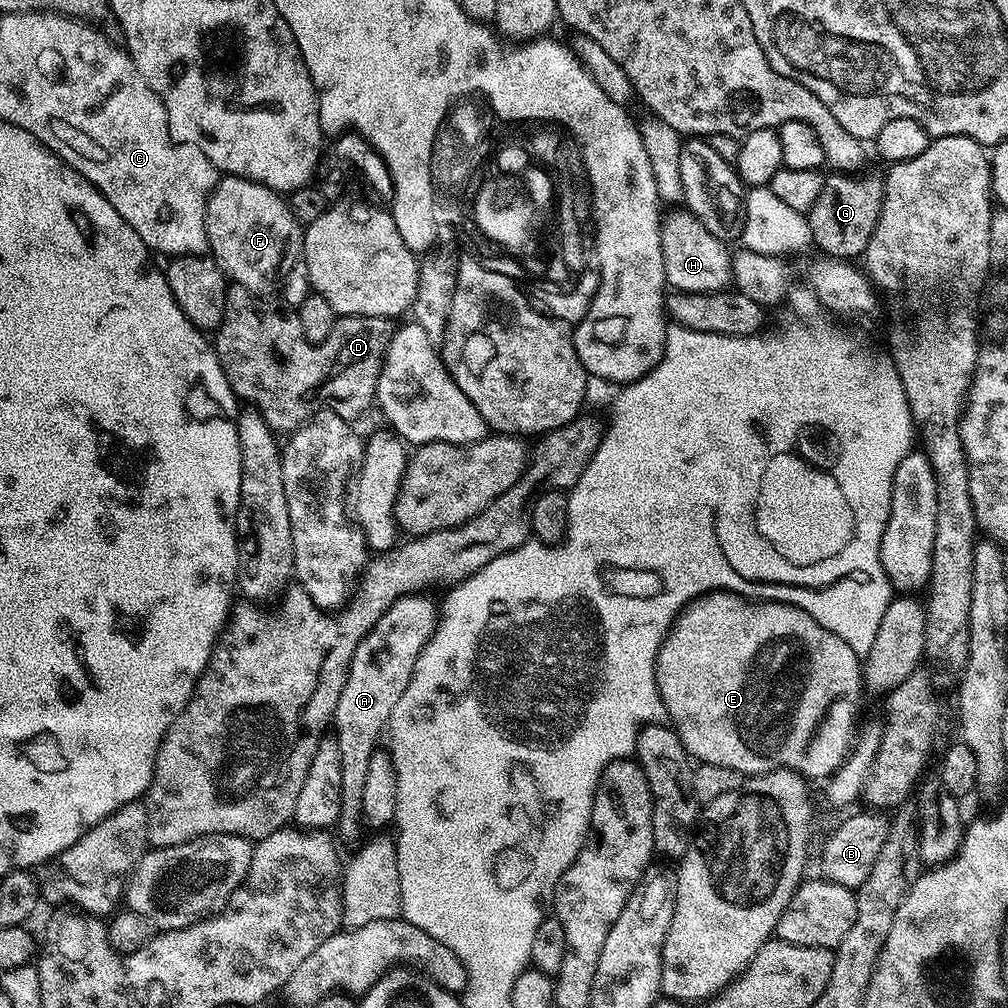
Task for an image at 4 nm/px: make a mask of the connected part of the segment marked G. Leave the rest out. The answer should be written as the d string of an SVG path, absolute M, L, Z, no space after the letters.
M832 174L825 179L822 194L814 201L814 206L806 213L812 243L818 249L840 262L863 257L870 238L876 229L880 217L880 207L884 201L883 179L868 176L865 180L856 180L852 174Z

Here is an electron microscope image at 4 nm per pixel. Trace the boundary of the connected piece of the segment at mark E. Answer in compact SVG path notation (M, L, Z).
M713 590L703 596L697 596L695 600L691 601L672 621L672 626L668 630L668 635L665 636L663 642L660 643L660 648L656 654L655 664L655 678L656 689L659 692L659 699L664 704L664 712L666 716L669 716L671 727L679 734L680 740L684 743L684 748L688 752L689 757L693 761L702 764L713 764L714 766L726 766L730 770L738 770L742 774L759 774L762 772L770 772L777 768L783 768L790 762L796 762L796 750L802 750L806 752L808 750L808 743L810 742L811 735L816 730L821 717L823 717L825 711L829 706L837 701L855 701L857 699L856 694L859 690L862 690L862 660L861 657L854 654L854 650L850 650L850 646L846 646L846 642L842 642L842 638L838 638L838 634L834 634L830 630L826 630L822 626L818 626L818 622L814 622L814 618L810 614L806 614L800 608L797 608L795 604L781 604L779 602L753 602L751 599L745 598L735 592L729 592L727 590Z

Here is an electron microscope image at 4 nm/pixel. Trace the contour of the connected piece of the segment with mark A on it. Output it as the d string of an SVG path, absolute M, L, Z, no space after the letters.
M420 594L403 596L392 603L382 618L378 618L366 638L362 638L358 650L354 650L348 677L338 698L334 717L334 735L338 750L342 750L342 806L338 829L348 840L356 840L360 836L364 814L362 790L366 787L370 758L378 751L376 739L380 732L382 736L382 730L387 729L390 714L394 706L398 706L398 698L402 698L406 686L410 686L418 654L431 636L438 619L437 605L424 599L428 598Z

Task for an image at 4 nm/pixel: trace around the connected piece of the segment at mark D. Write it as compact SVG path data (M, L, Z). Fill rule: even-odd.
M229 283L228 293L226 294L224 320L220 323L220 327L215 329L214 347L216 349L216 357L220 359L220 365L224 367L224 372L228 376L228 382L232 385L233 392L236 393L237 397L244 399L245 396L246 399L253 400L253 402L256 403L253 405L263 414L264 420L273 428L273 431L276 432L282 432L282 430L292 432L299 428L300 425L315 412L315 405L312 405L312 403L316 403L316 406L323 406L327 411L338 413L338 415L346 421L356 421L355 419L362 415L368 407L373 407L376 399L376 383L378 382L380 371L384 365L384 355L388 349L388 343L392 340L392 333L394 331L393 321L386 316L340 316L336 321L334 330L330 334L330 338L326 338L321 344L312 344L309 340L304 339L304 335L302 334L302 322L296 320L295 311L285 311L283 307L280 308L275 308L275 306L268 301L268 298L265 298L263 295L247 292L241 284Z

